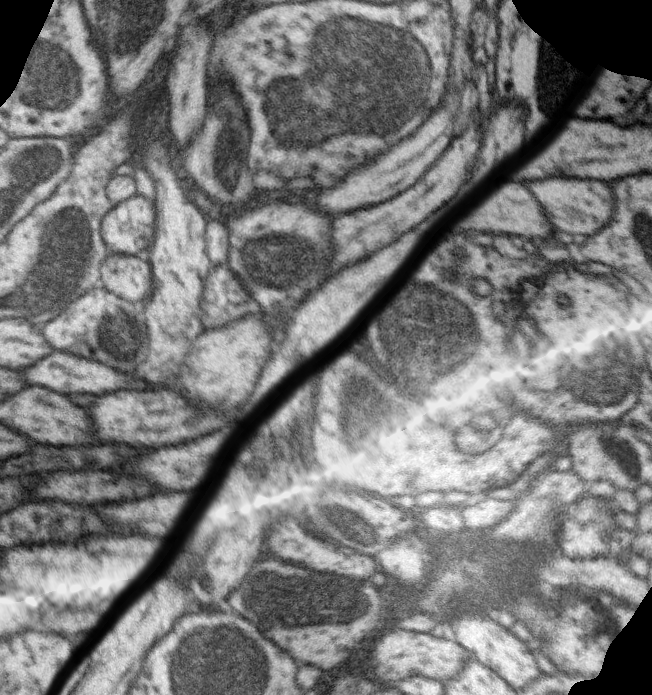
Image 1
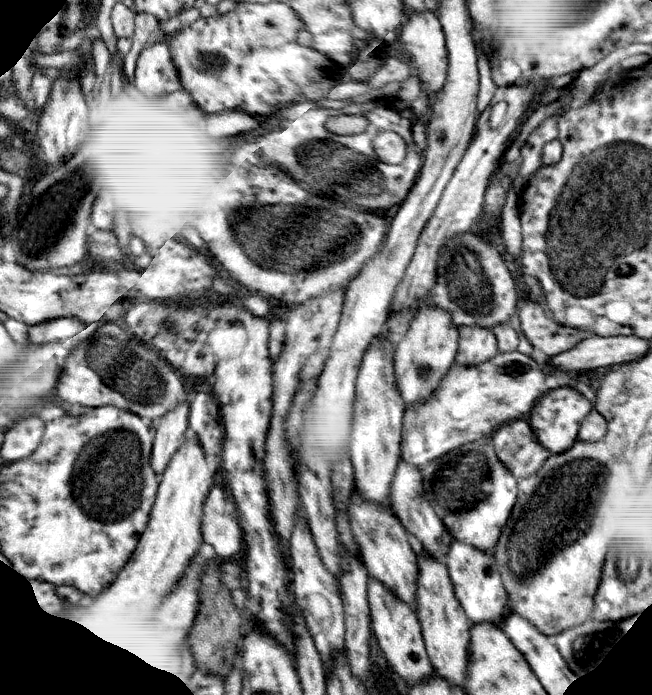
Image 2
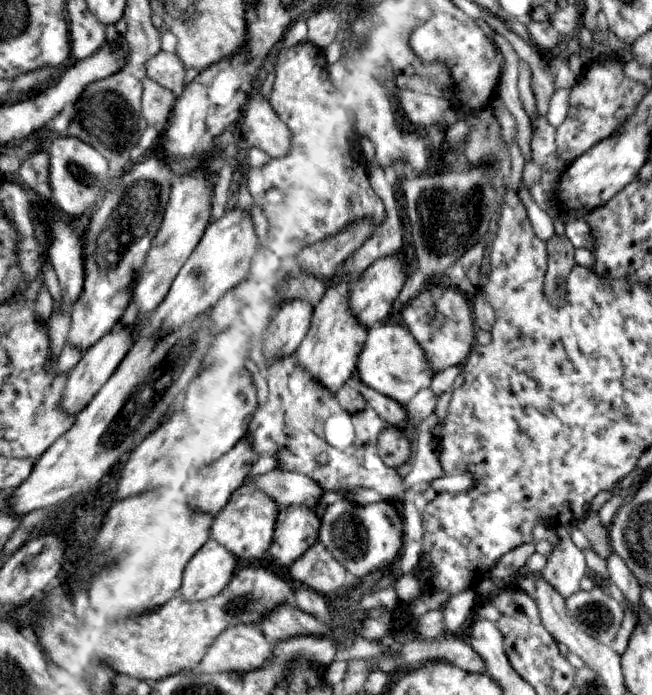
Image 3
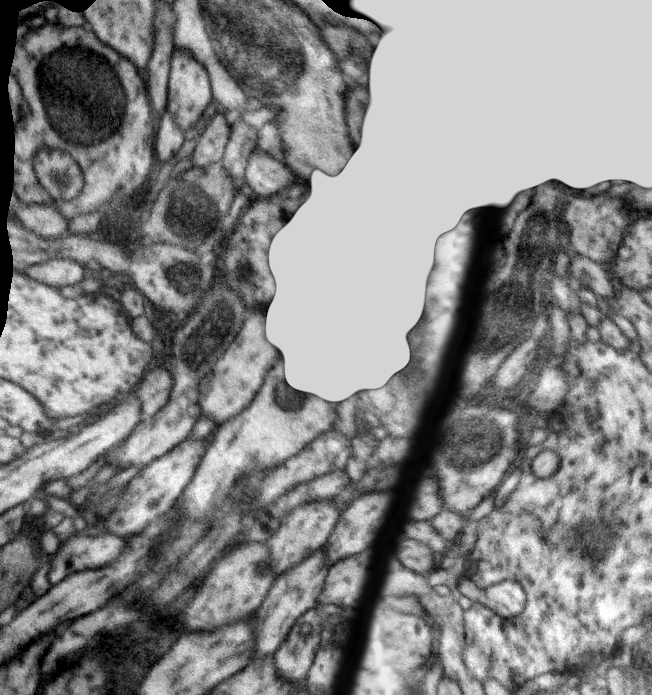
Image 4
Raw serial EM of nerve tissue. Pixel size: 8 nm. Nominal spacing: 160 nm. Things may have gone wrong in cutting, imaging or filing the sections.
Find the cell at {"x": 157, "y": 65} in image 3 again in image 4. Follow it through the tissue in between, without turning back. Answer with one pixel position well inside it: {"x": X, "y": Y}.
{"x": 267, "y": 174}

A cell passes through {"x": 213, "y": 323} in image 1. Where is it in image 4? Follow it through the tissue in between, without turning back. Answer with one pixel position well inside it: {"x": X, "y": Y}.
{"x": 414, "y": 554}

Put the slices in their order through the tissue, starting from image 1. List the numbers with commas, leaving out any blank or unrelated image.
1, 2, 4, 3

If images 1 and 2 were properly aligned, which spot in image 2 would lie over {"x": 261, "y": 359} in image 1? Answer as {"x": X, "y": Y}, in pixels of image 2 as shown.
{"x": 410, "y": 355}

